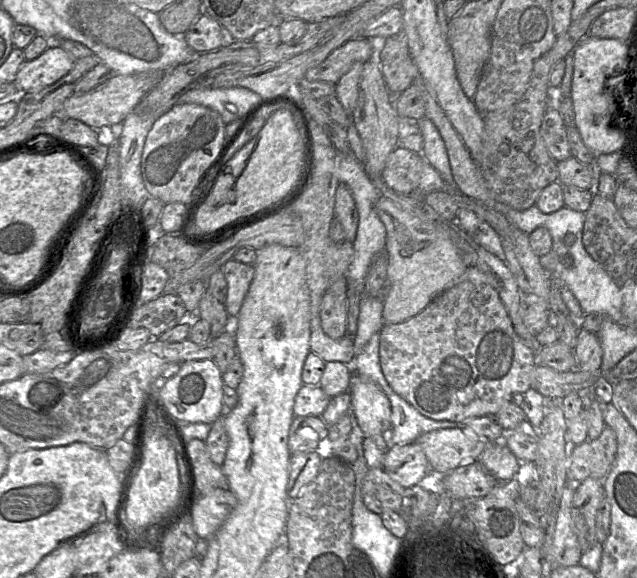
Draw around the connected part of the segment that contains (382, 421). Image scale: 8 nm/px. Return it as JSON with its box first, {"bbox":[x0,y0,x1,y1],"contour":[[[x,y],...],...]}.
{"bbox":[351,374,391,437],"contour":[[[353,374],[351,413],[365,437],[382,435],[391,426],[391,404],[384,391],[367,378]]]}

